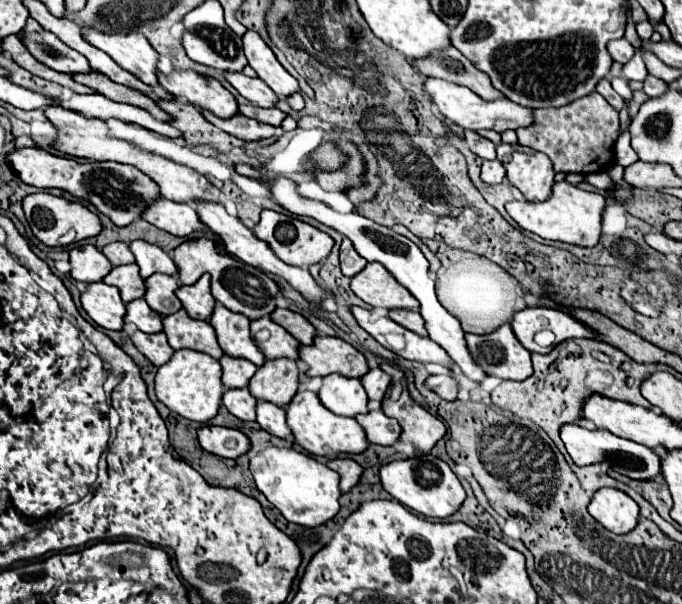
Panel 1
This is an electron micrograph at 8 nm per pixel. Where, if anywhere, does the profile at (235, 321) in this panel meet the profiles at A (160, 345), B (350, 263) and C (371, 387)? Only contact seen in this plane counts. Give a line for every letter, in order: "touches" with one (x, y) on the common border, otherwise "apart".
A: apart
B: apart
C: apart

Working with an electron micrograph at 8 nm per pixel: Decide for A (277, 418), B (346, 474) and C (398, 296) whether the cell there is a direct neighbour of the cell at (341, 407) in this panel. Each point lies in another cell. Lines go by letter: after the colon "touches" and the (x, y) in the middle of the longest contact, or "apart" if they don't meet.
A: apart
B: apart
C: apart

